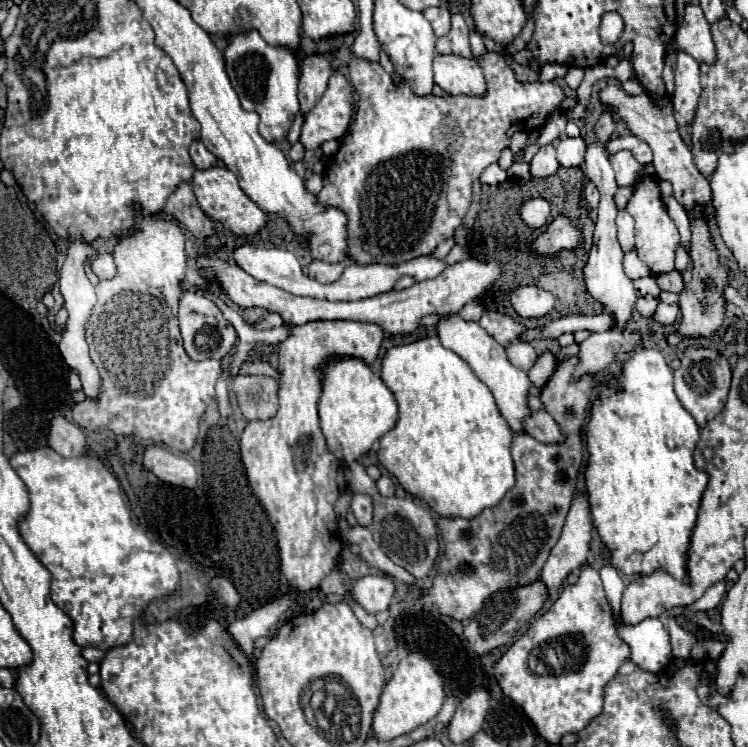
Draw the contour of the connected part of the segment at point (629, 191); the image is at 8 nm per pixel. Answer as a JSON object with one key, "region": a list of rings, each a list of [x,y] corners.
{"region":[[[627,186],[627,188],[619,188],[619,190],[615,192],[615,202],[617,202],[619,210],[627,206],[627,202],[629,202],[629,200],[631,200],[631,196],[633,196],[633,192],[635,192],[635,188],[633,188],[633,186]]]}

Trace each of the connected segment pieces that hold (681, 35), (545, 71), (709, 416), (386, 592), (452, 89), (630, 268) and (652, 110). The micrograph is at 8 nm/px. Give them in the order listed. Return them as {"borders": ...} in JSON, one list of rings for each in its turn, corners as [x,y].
{"borders":[[[[687,4],[683,24],[677,28],[675,34],[677,48],[691,54],[699,62],[713,62],[715,48],[709,32],[709,22],[701,10],[701,6]]],[[[549,63],[541,68],[541,76],[539,81],[549,82],[558,77],[564,77],[567,73],[568,66],[563,66],[557,63]]],[[[711,348],[685,350],[681,368],[675,370],[675,394],[681,400],[683,408],[691,412],[699,428],[705,428],[707,422],[713,420],[723,410],[727,394],[729,394],[729,386],[731,386],[731,368],[729,368],[729,362],[719,352]]],[[[379,574],[363,576],[355,580],[351,586],[353,600],[357,600],[371,614],[385,612],[393,600],[393,594],[395,594],[393,578]]],[[[437,54],[433,60],[435,84],[447,94],[485,94],[485,78],[475,58]]],[[[635,252],[625,254],[625,272],[629,274],[631,280],[635,280],[635,278],[643,278],[643,276],[651,276],[651,278],[655,278],[655,274],[651,272],[651,268],[647,268],[647,264],[643,264]]],[[[607,86],[601,90],[601,100],[609,106],[609,110],[617,112],[629,126],[629,130],[645,140],[651,150],[653,150],[653,166],[655,166],[655,174],[657,178],[661,180],[669,180],[673,184],[673,190],[675,190],[675,198],[689,210],[693,206],[693,202],[699,202],[699,204],[707,204],[711,202],[711,188],[709,188],[709,180],[699,174],[695,162],[693,162],[693,156],[689,152],[689,148],[683,144],[679,132],[677,132],[677,122],[675,122],[675,116],[673,116],[673,106],[671,106],[671,100],[665,98],[663,100],[663,106],[661,108],[655,108],[649,100],[647,94],[641,94],[641,96],[629,96],[625,90],[617,88],[617,86]]]]}

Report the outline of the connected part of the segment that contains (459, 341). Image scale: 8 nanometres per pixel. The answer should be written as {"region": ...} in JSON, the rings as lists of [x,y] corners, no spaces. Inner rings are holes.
{"region":[[[445,314],[439,316],[439,324],[437,324],[437,336],[441,340],[441,344],[455,352],[457,356],[461,356],[469,368],[475,372],[475,376],[487,384],[487,388],[491,390],[491,394],[495,396],[497,408],[501,412],[501,416],[505,418],[505,422],[509,424],[513,434],[525,432],[523,424],[527,420],[527,416],[531,416],[527,398],[529,398],[529,390],[533,386],[533,382],[529,380],[527,372],[523,372],[521,368],[513,366],[507,360],[507,350],[505,346],[501,346],[499,342],[495,342],[495,338],[491,334],[487,334],[485,328],[481,328],[477,322],[467,322],[463,320],[459,314]]]}

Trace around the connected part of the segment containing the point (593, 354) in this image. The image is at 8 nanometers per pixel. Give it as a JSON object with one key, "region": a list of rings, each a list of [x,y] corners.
{"region":[[[607,330],[607,332],[593,332],[581,346],[579,346],[579,364],[575,366],[573,378],[579,380],[587,374],[601,374],[607,370],[619,354],[633,352],[635,348],[643,346],[649,338],[653,338],[655,330]]]}

